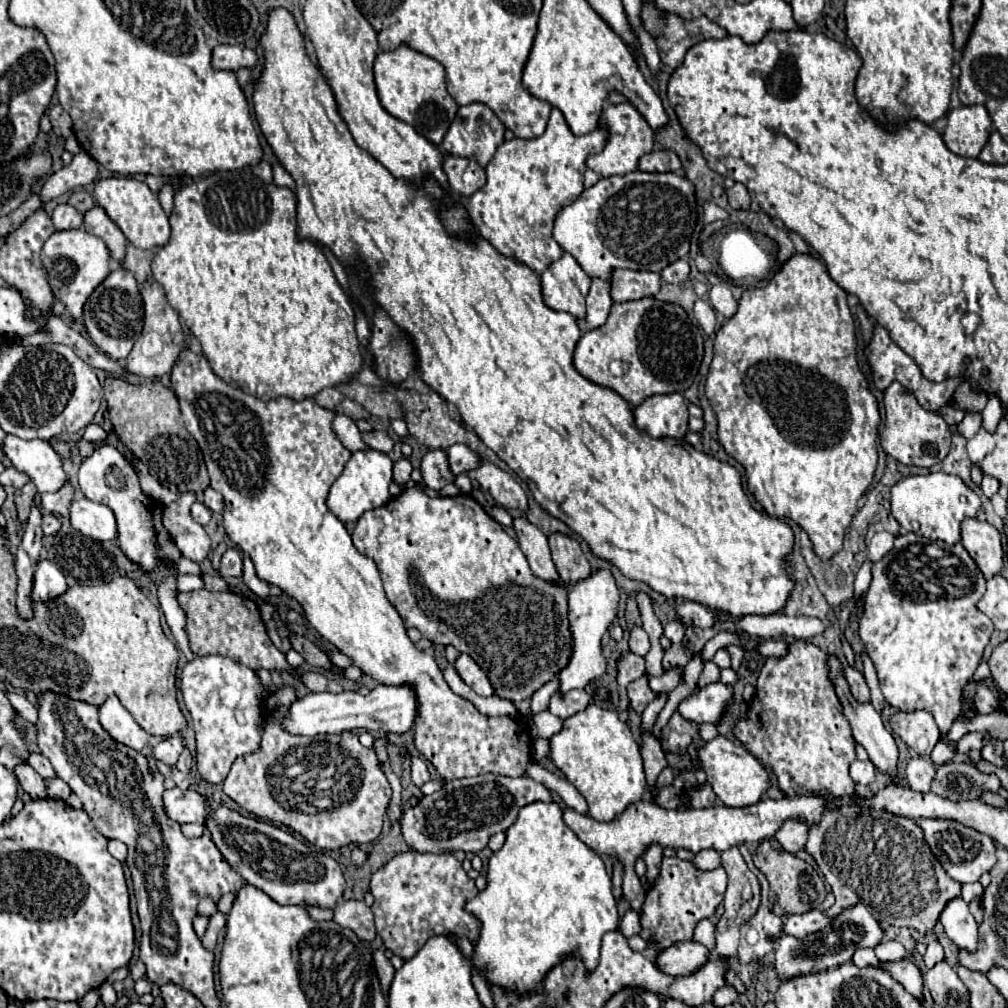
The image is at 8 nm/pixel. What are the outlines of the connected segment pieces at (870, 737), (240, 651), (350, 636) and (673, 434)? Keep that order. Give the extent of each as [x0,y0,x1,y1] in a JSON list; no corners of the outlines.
[[829,657,907,787],[179,591,291,671],[171,349,533,783],[633,395,689,439]]

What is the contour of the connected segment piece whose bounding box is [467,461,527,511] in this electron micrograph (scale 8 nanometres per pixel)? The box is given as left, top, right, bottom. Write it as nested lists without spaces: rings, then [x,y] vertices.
[[[481,461],[479,467],[467,473],[470,479],[475,479],[493,499],[505,509],[521,509],[527,511],[527,495],[521,485],[503,469],[493,463]]]

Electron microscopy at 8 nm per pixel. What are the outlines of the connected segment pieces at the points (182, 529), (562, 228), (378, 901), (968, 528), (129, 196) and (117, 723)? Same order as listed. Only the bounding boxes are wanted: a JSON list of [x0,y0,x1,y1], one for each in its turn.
[[163,495,211,563],[553,171,697,279],[371,853,479,959],[961,519,1003,579],[93,177,169,249],[99,697,151,751]]

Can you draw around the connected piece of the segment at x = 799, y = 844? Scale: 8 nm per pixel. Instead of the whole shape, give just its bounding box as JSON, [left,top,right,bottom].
[773,819,807,853]

